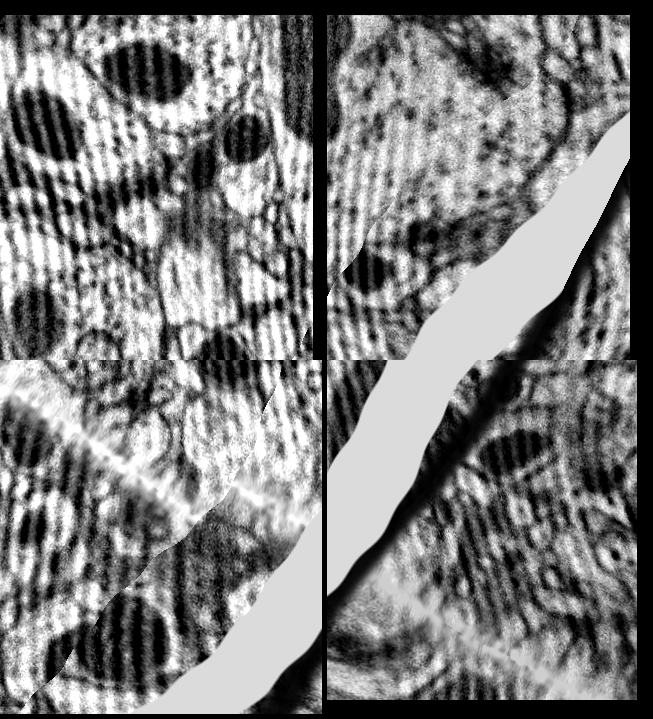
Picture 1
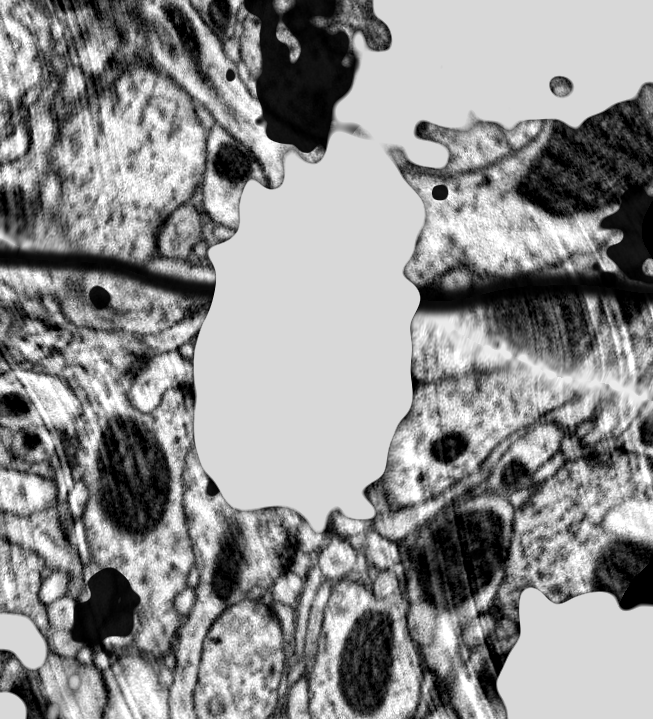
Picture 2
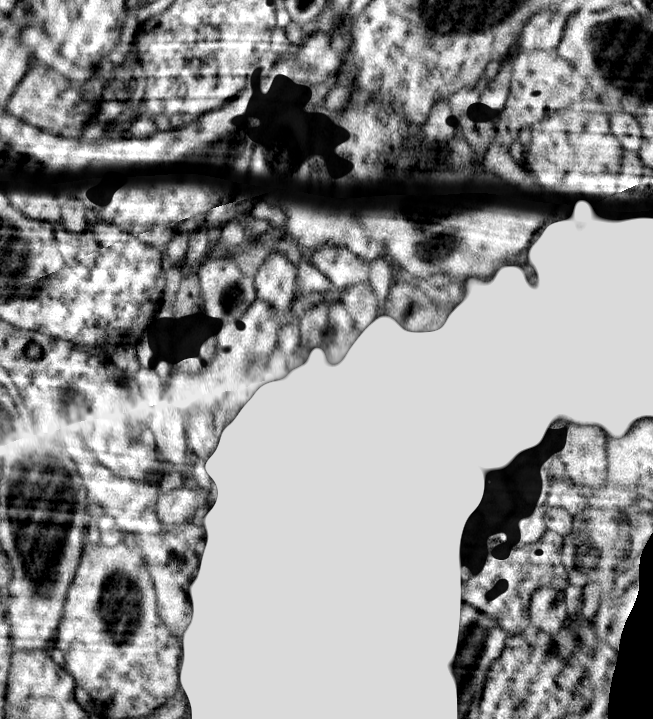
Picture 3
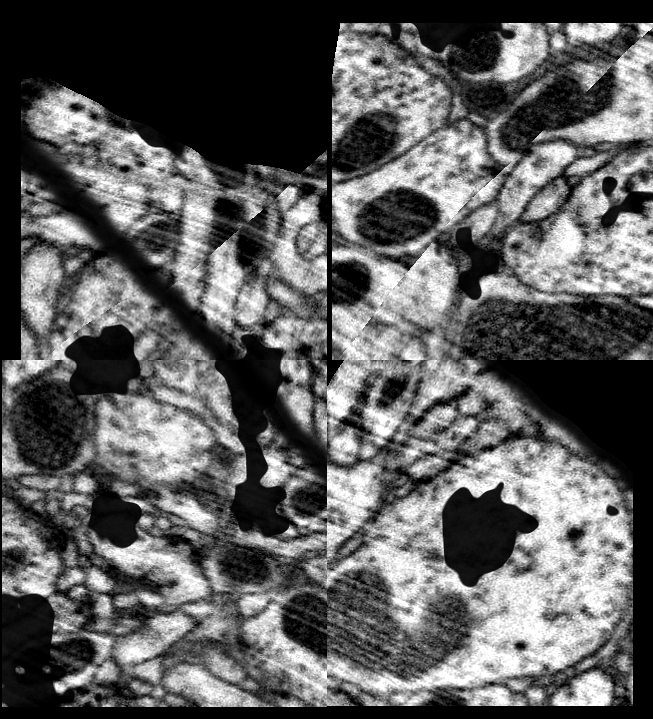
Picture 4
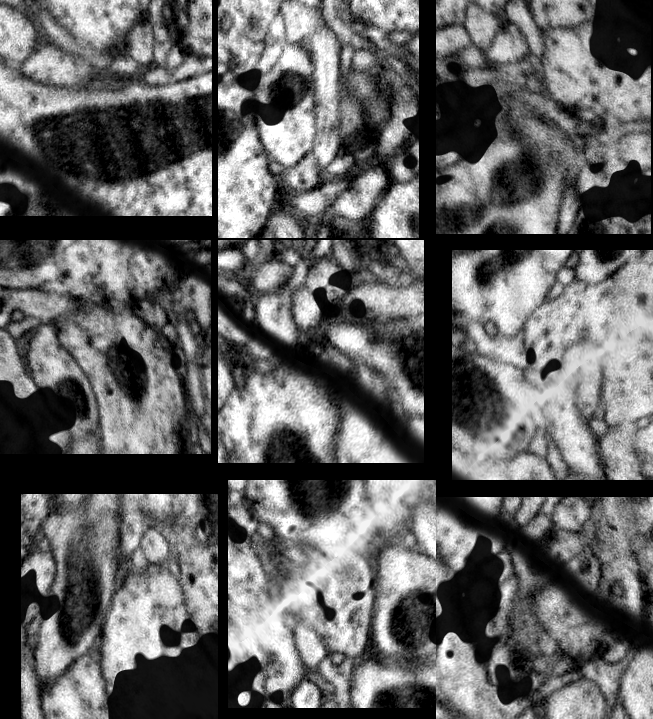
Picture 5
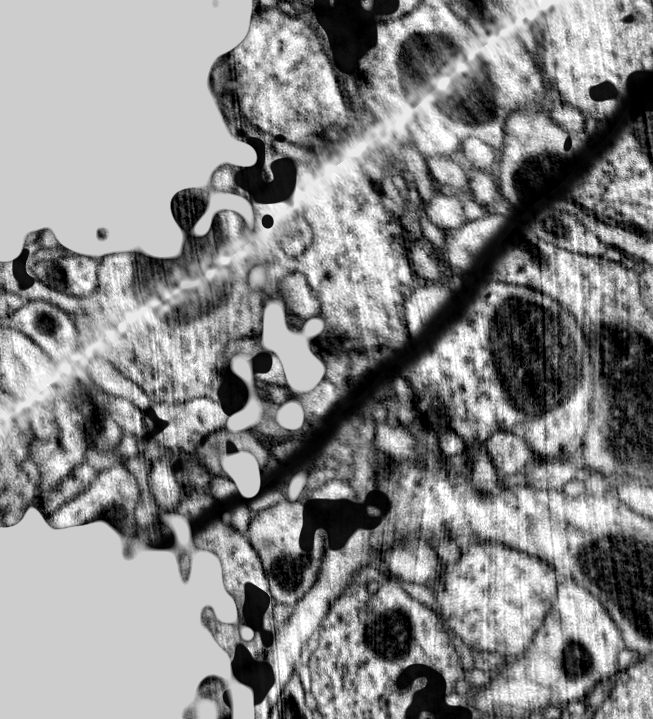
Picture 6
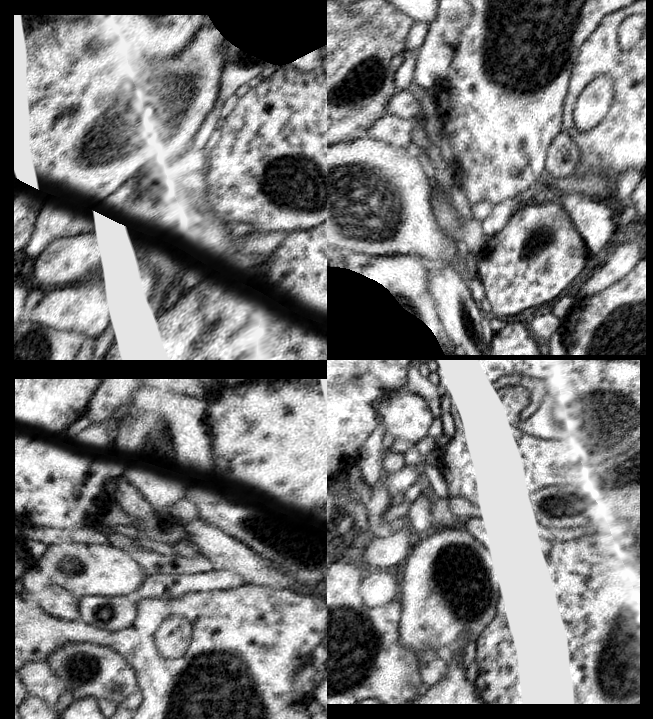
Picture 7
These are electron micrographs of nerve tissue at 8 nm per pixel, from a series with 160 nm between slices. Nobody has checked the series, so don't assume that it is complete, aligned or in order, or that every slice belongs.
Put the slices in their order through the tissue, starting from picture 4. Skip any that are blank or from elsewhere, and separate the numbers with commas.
4, 1, 7, 6, 2, 3, 5

